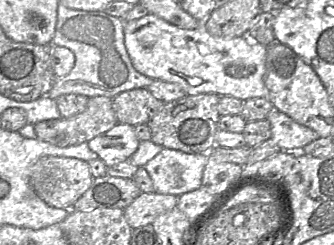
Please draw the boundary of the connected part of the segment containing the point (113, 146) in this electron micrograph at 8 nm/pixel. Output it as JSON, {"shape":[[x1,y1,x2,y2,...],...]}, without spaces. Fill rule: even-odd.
{"shape":[[117,123,88,142,89,148,108,166,130,160,139,146,134,126]]}

